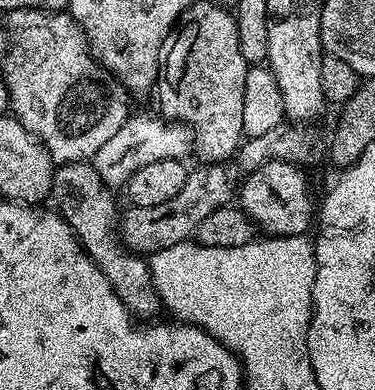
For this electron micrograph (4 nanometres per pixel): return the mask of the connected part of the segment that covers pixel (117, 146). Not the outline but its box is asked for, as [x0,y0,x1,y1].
[93,114,193,188]

